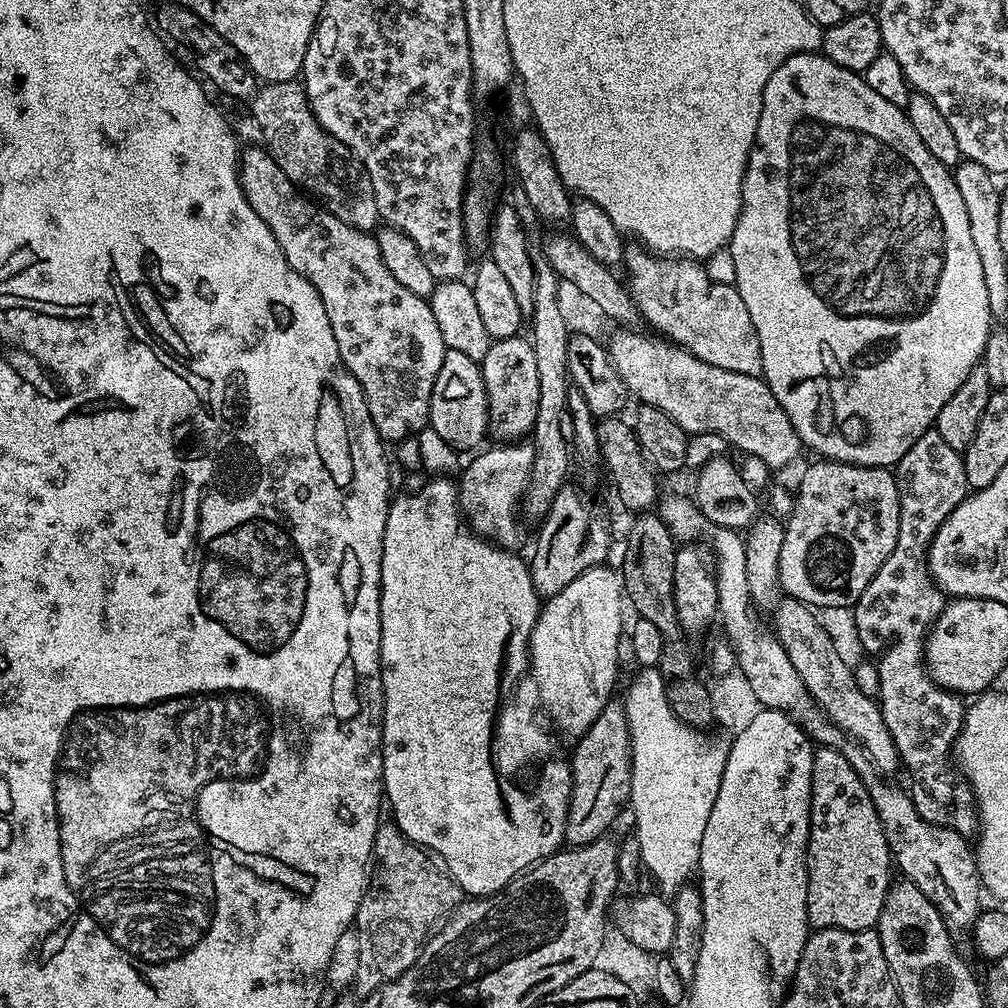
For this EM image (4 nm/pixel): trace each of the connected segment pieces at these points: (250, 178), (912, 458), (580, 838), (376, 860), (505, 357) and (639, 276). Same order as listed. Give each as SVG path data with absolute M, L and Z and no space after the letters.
M257 146L245 152L243 149L238 167L246 202L254 214L270 226L282 254L286 254L286 262L290 262L292 269L305 276L314 290L318 290L322 306L326 306L326 318L330 318L330 326L334 330L334 342L338 342L338 354L350 374L354 374L358 386L362 386L370 418L381 440L399 442L419 434L428 424L430 394L434 390L434 378L438 378L438 370L442 370L442 358L446 351L438 322L434 322L431 303L425 297L406 290L406 286L402 286L394 274L386 270L382 250L378 250L378 242L372 232L346 226L342 218L334 218L334 214L330 214L315 199L301 194L292 180L286 178L278 162L274 162L267 148Z
M934 430L922 434L906 454L894 466L894 475L898 494L900 495L900 517L898 518L898 542L894 542L894 550L890 550L890 558L882 562L882 570L874 574L870 586L862 590L854 605L856 612L856 636L860 644L869 652L871 659L878 670L878 682L880 694L878 703L882 710L882 718L890 730L890 734L896 743L896 749L900 755L901 765L912 771L912 776L924 787L924 792L932 800L916 800L916 808L922 814L924 820L931 824L939 824L946 828L952 828L960 832L965 838L971 837L978 828L978 813L976 810L976 795L968 781L964 779L955 759L954 745L960 727L964 725L964 713L966 704L957 693L943 688L937 680L933 680L928 672L928 666L924 663L924 642L928 639L928 629L934 621L944 612L946 597L932 576L928 573L928 548L932 545L934 534L954 514L959 504L970 495L970 489L966 482L966 466L964 457L955 452L947 442L942 439L942 434Z
M610 702L598 718L594 718L594 724L590 730L586 730L584 736L575 741L576 749L570 755L572 765L572 793L570 794L570 810L566 818L565 841L569 845L589 844L605 835L604 832L616 820L620 811L625 811L629 803L628 795L632 789L632 739L630 738L630 726L624 713L624 705L620 702Z
M394 822L381 823L374 838L368 888L358 906L354 921L355 931L360 931L360 965L356 968L356 980L360 983L361 993L367 994L390 980L397 980L406 969L414 966L424 945L428 943L430 933L445 915L444 908L455 909L461 900L462 893L456 881L425 849L412 840L407 840Z
M523 335L493 340L486 358L479 361L488 399L488 431L496 442L516 442L527 437L538 413L537 359L531 339Z
M640 246L635 247L629 247L625 251L622 268L628 271L626 287L643 319L648 324L652 323L657 328L655 331L671 343L685 348L702 362L710 362L710 366L722 366L722 370L734 370L734 374L760 376L762 346L758 346L758 330L754 330L754 322L750 322L750 314L746 314L746 302L742 302L736 287L730 284L712 283L703 263L695 259L673 258L668 254L657 254Z

